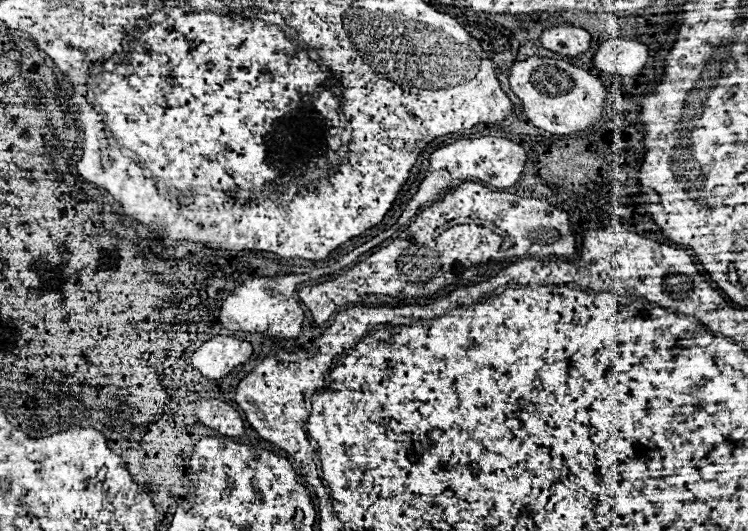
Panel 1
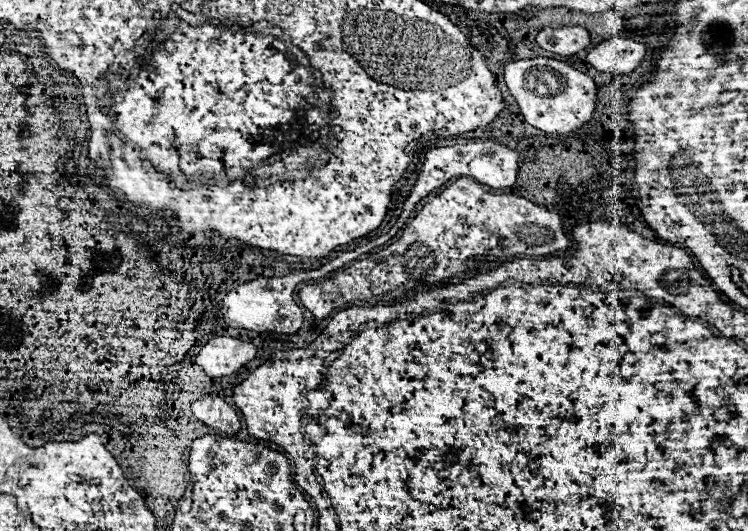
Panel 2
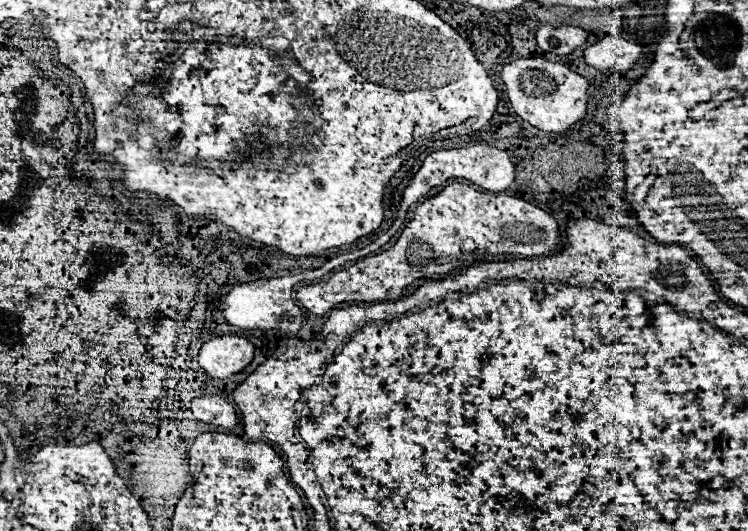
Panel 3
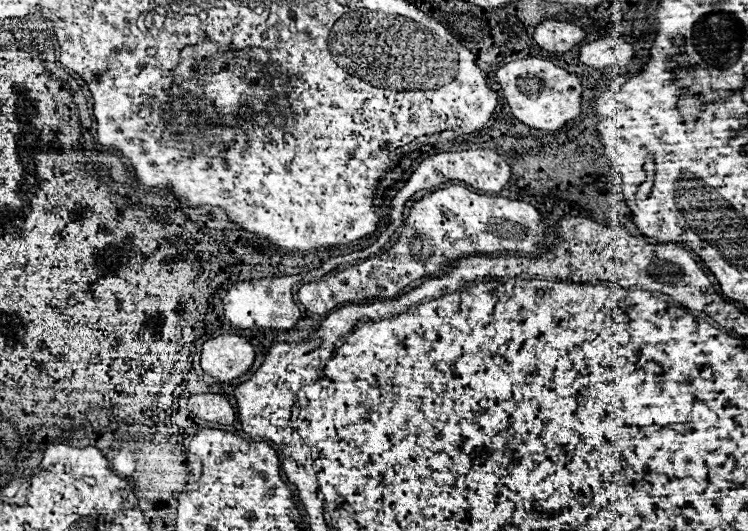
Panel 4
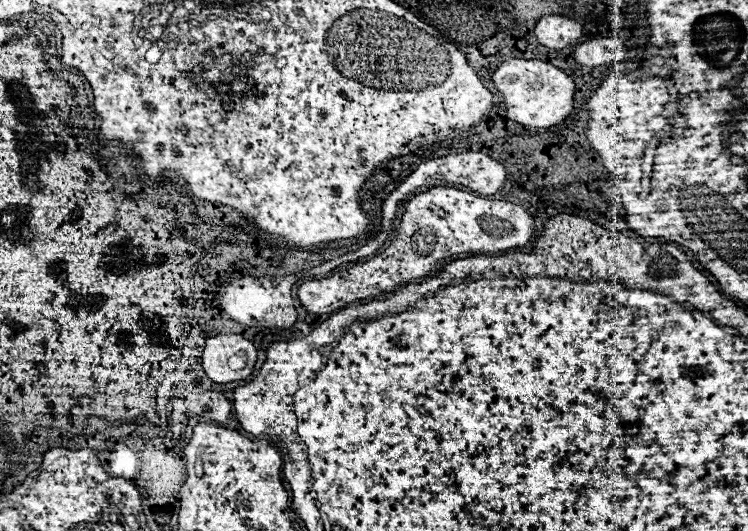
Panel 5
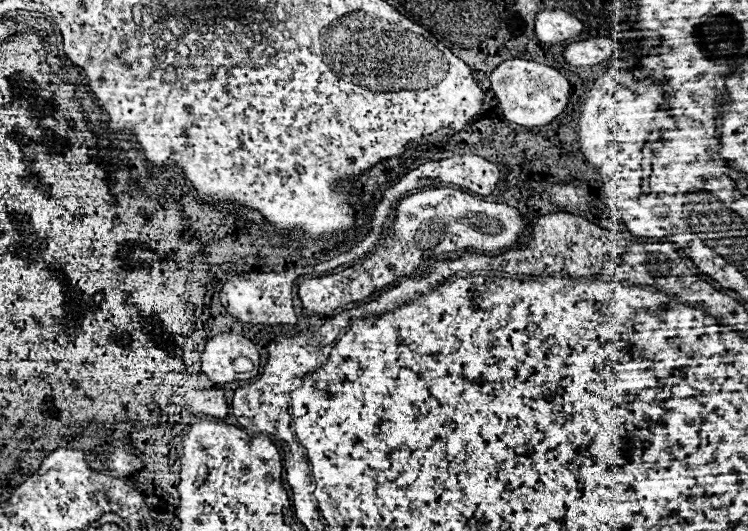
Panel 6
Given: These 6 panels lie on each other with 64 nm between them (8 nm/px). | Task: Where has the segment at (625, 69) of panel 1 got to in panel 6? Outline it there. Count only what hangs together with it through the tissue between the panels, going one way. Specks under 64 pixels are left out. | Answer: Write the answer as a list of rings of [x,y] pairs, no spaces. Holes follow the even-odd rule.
[[[588,38],[580,42],[566,44],[562,50],[562,58],[570,66],[594,66],[606,62],[616,50],[616,42],[610,38]]]

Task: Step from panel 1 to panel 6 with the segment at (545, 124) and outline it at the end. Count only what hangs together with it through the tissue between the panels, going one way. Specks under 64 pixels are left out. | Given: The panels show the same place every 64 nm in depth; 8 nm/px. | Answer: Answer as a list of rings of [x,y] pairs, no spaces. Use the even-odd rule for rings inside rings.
[[[512,58],[494,68],[490,74],[492,92],[498,100],[498,108],[504,112],[508,122],[522,126],[544,126],[550,124],[568,104],[570,84],[568,80],[554,68],[546,64],[538,64],[532,60]]]

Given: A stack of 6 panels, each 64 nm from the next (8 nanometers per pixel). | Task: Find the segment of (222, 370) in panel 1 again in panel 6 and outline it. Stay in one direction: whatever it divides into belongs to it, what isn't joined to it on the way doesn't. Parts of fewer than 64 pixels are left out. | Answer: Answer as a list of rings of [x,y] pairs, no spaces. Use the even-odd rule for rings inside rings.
[[[230,332],[218,334],[206,342],[206,348],[202,352],[202,372],[214,384],[224,384],[232,380],[249,380],[258,375],[258,370],[238,374],[232,366],[236,358],[250,358],[255,368],[259,368],[258,350],[248,338]]]

